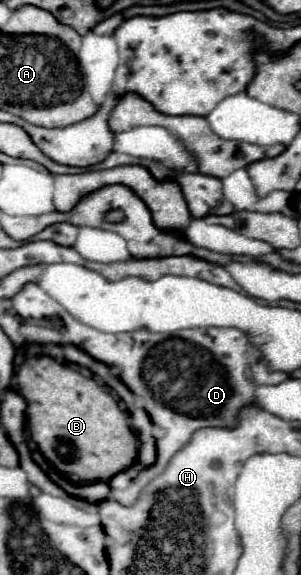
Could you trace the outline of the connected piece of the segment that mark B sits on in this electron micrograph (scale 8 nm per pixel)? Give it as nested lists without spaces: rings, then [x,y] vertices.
[[[26,357],[16,373],[16,379],[20,383],[20,395],[28,403],[28,429],[34,443],[42,455],[66,477],[72,477],[78,483],[110,481],[114,475],[130,469],[136,463],[138,437],[130,429],[128,417],[120,411],[118,403],[94,379],[86,379],[74,367],[60,365],[50,357]]]

